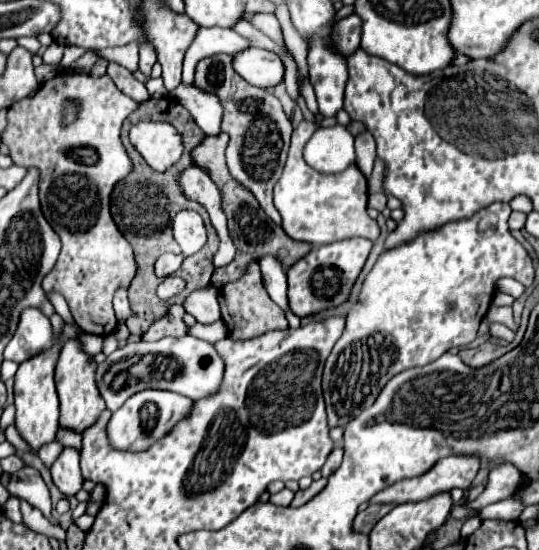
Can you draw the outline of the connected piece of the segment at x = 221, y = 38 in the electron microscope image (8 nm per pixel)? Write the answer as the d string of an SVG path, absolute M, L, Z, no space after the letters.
M200 27L192 45L186 51L186 57L184 57L182 82L189 84L194 81L194 67L200 59L218 55L218 53L234 55L246 47L250 47L250 43L244 41L244 37L240 37L232 29Z

